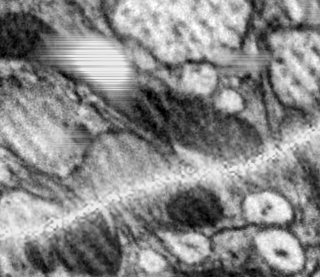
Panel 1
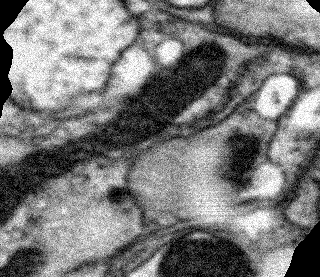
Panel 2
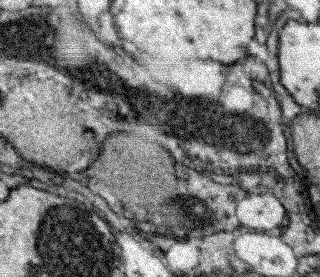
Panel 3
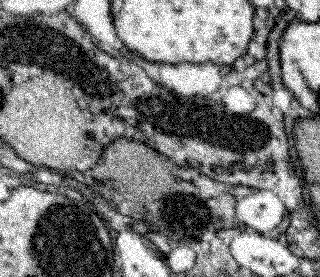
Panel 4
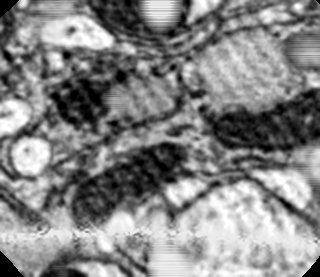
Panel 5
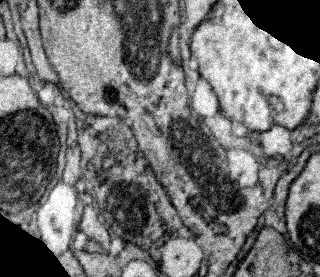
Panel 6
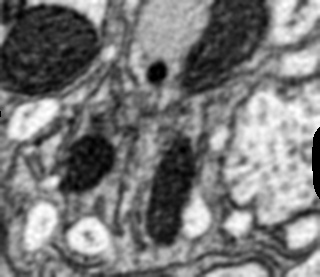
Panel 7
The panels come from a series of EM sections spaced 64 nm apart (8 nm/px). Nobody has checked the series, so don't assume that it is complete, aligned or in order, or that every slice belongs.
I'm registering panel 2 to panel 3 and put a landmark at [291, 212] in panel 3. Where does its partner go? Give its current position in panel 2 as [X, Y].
[293, 69]

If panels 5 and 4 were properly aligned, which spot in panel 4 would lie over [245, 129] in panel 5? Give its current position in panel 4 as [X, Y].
[86, 82]

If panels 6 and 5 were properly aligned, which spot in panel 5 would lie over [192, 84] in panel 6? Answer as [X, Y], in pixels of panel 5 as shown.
[205, 174]

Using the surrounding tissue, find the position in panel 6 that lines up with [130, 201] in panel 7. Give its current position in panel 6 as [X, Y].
[185, 204]

